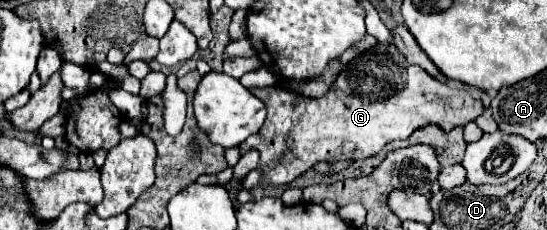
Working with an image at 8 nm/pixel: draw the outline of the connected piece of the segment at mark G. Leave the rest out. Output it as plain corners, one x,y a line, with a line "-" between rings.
376,44
370,50
362,52
358,58
350,60
334,80
330,90
326,92
326,96
318,96
318,98
296,96
292,102
292,92
280,86
250,88
250,92
266,104
268,116
262,128
254,136
248,136
248,140
244,140
238,148
240,148
240,156
250,150
260,152
260,162
258,162
258,170
262,170
260,186
290,184
294,178
302,176
318,162
334,164
344,160
362,160
368,156
376,156
388,142
406,140
414,130
424,128
426,124
438,124
444,132
450,132
456,126
464,126
476,120
484,112
480,98
474,98
464,88
450,86
446,82
432,78
420,66
408,64
394,44

